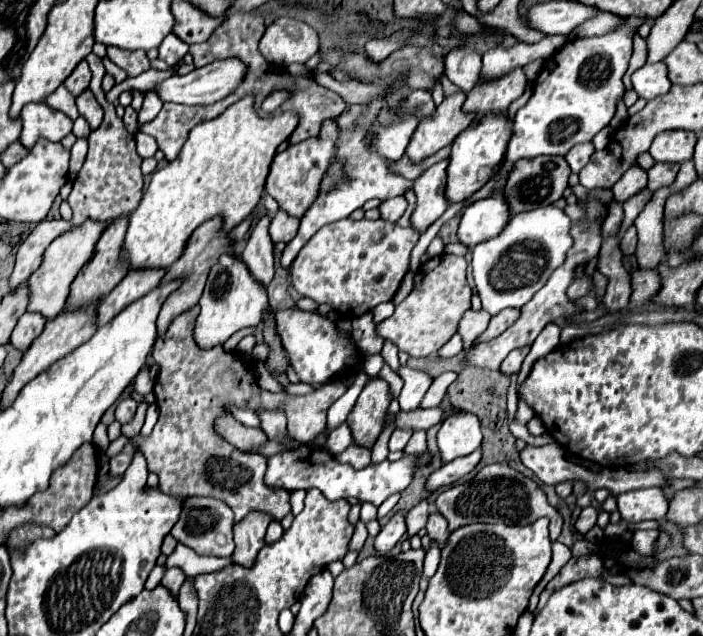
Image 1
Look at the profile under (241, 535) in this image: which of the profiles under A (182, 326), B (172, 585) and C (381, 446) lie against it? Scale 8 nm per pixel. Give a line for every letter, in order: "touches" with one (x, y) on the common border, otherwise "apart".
A: touches (255, 510)
B: apart
C: apart

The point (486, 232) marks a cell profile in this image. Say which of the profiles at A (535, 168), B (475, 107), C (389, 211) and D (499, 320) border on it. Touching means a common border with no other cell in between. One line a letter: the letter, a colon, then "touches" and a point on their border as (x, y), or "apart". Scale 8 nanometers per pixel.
A: touches (506, 201)
B: apart
C: apart
D: apart

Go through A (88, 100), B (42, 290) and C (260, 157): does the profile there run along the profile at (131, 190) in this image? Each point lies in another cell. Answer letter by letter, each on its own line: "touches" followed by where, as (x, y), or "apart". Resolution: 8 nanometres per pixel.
A: touches (100, 106)
B: touches (90, 220)
C: touches (137, 206)

